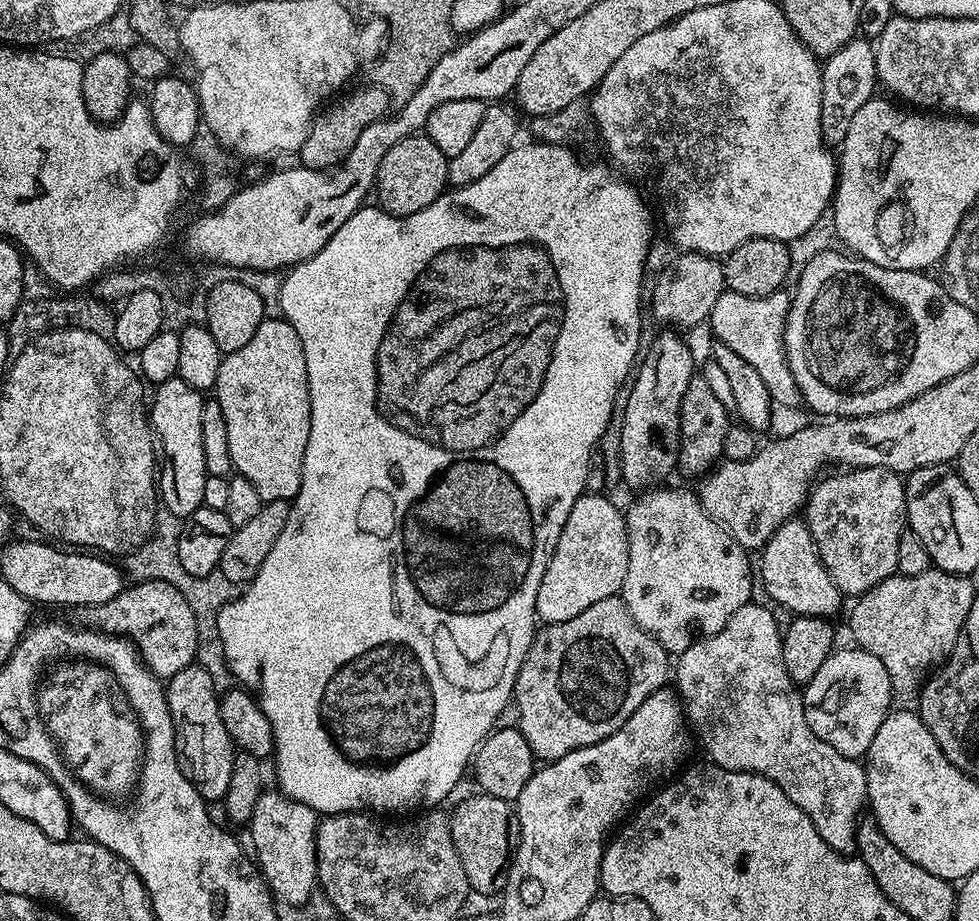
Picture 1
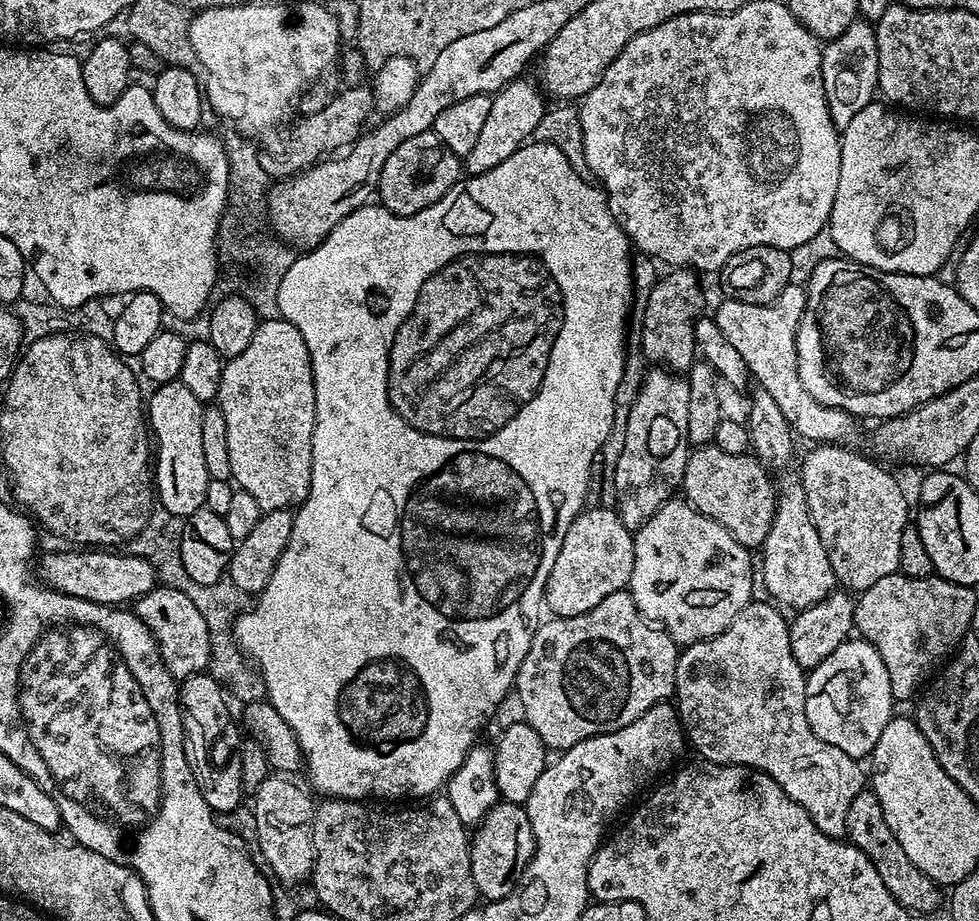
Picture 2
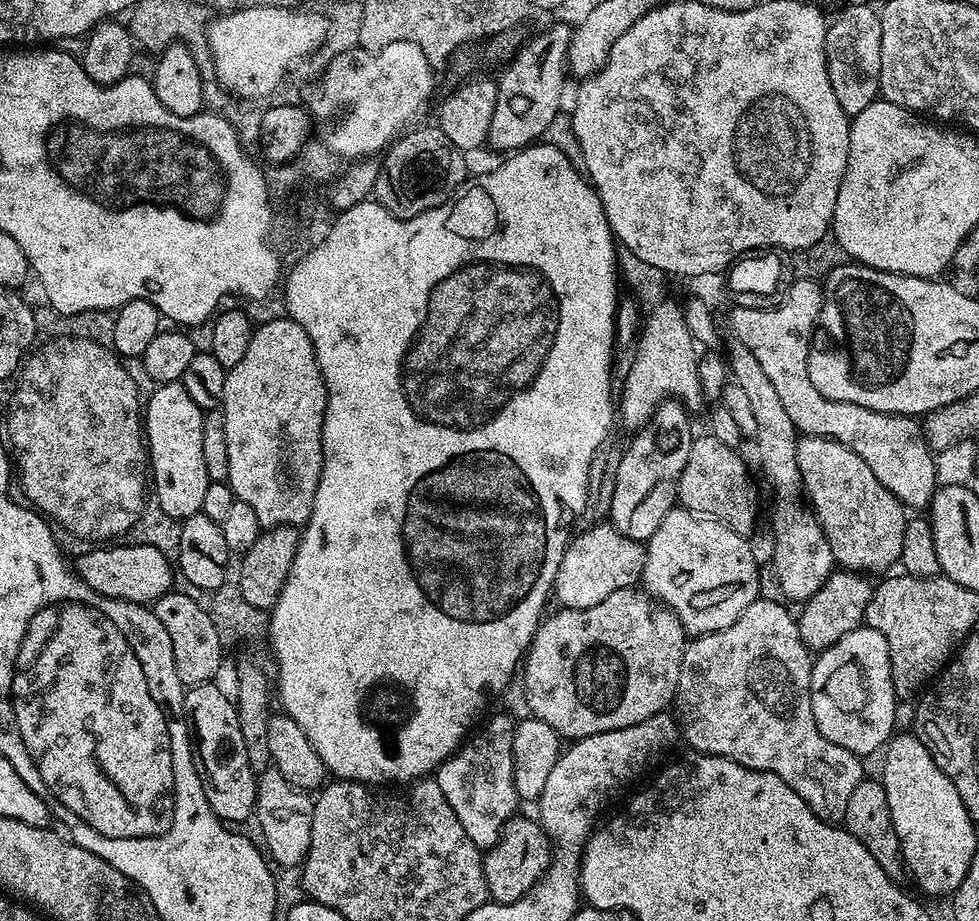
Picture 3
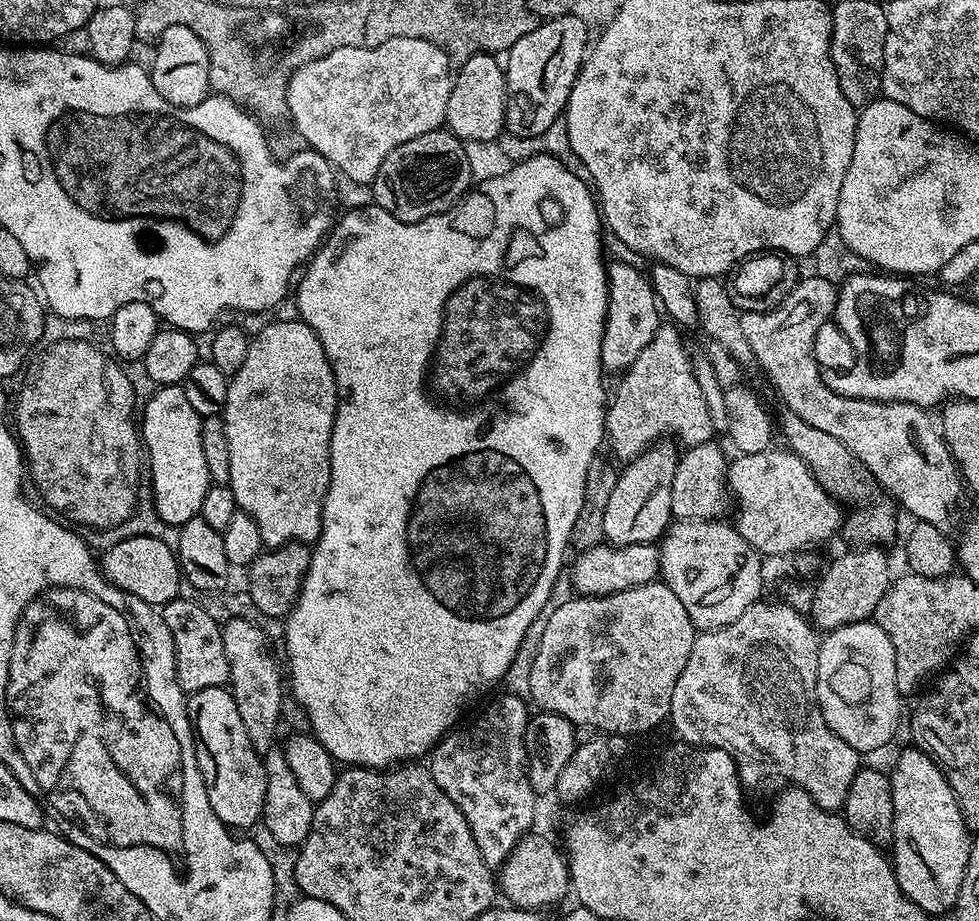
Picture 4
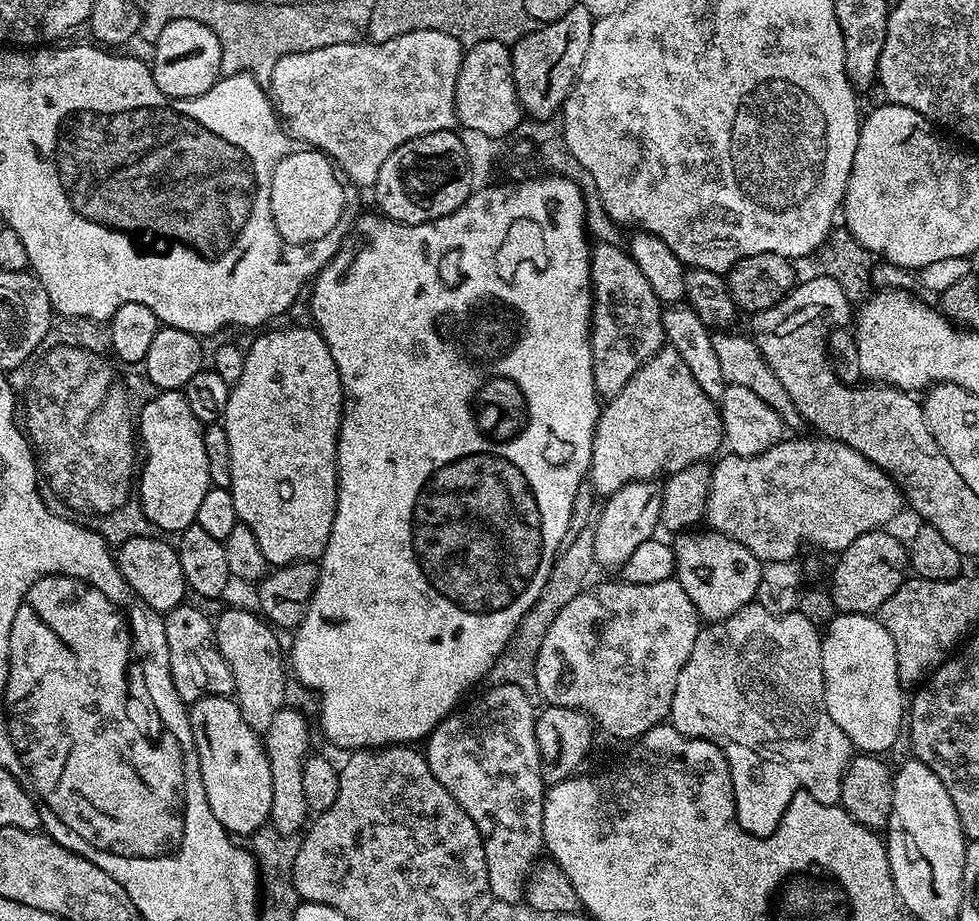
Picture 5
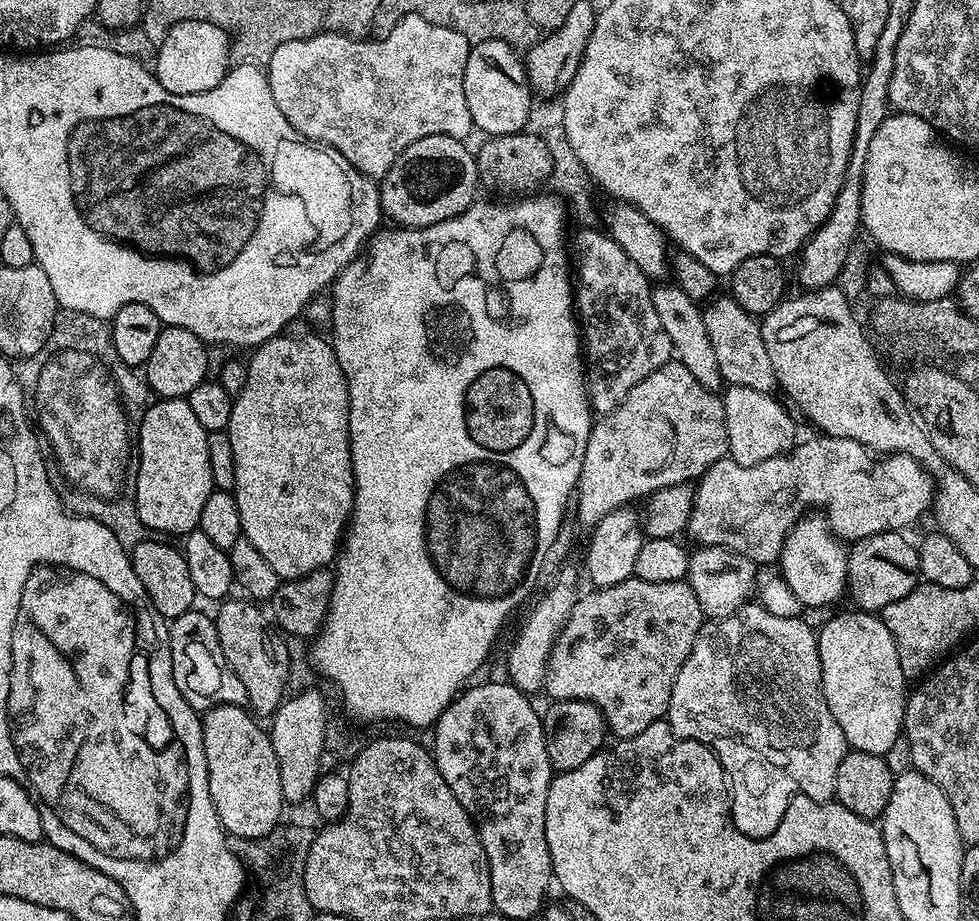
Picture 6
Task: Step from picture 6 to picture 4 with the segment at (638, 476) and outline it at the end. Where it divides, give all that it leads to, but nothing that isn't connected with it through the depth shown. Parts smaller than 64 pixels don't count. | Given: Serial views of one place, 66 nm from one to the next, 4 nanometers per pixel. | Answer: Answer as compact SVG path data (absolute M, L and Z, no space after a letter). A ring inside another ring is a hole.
M661 323L642 349L642 354L638 354L638 358L634 358L632 365L619 377L620 385L607 401L604 413L606 444L612 447L620 462L641 456L651 444L665 438L675 438L689 448L713 439L710 410L706 410L702 386L698 386L694 378L692 356L684 349L684 340L680 335L682 332L677 325Z

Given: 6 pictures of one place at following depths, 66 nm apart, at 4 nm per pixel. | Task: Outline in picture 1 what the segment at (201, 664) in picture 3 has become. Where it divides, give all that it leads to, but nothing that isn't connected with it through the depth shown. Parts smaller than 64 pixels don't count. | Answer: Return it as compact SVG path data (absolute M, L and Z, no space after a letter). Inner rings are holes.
M142 580L129 583L110 602L87 609L87 623L93 629L107 632L109 636L127 638L136 645L141 660L158 677L178 674L196 660L198 630L194 611L183 594L168 582Z

